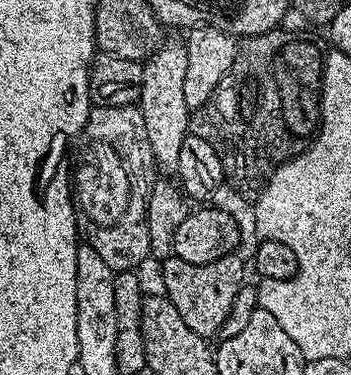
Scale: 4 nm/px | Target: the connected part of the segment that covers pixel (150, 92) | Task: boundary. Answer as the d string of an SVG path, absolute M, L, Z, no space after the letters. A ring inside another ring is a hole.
M168 39L160 43L159 49L147 57L143 64L143 81L139 105L145 118L145 134L149 134L156 165L174 169L179 162L181 142L189 135L189 109L185 102L185 66L187 45ZM168 43L168 44L167 44Z

